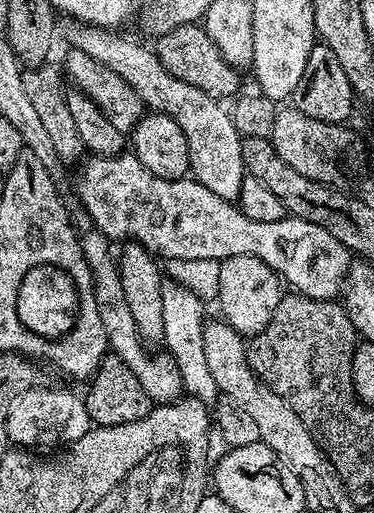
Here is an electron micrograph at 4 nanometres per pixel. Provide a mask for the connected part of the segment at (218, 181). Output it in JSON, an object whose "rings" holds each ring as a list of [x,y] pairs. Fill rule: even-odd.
{"rings":[[[67,25],[71,26],[64,30],[62,27],[61,34],[67,37],[68,47],[92,54],[97,64],[105,64],[105,68],[117,72],[117,76],[121,76],[121,80],[125,80],[125,84],[137,92],[148,111],[177,120],[177,128],[185,132],[185,144],[189,148],[191,161],[190,173],[195,181],[205,184],[209,192],[217,192],[217,196],[228,200],[238,199],[245,177],[243,138],[234,126],[228,107],[220,99],[201,92],[201,88],[193,88],[193,84],[185,84],[185,80],[169,76],[150,45],[142,46],[131,38],[122,38],[119,32],[108,32],[103,28]]]}

